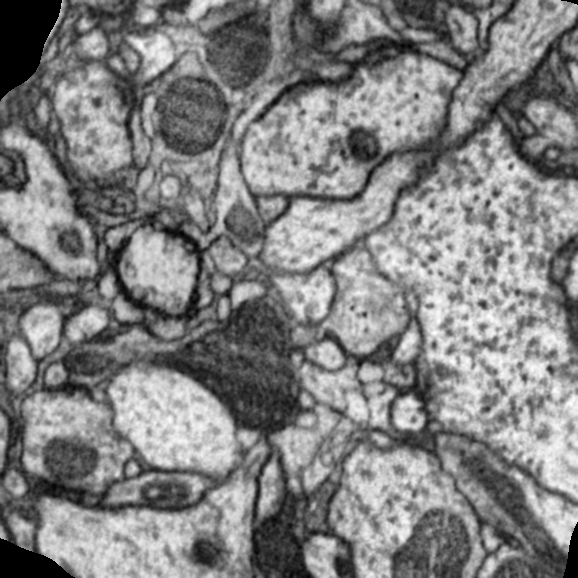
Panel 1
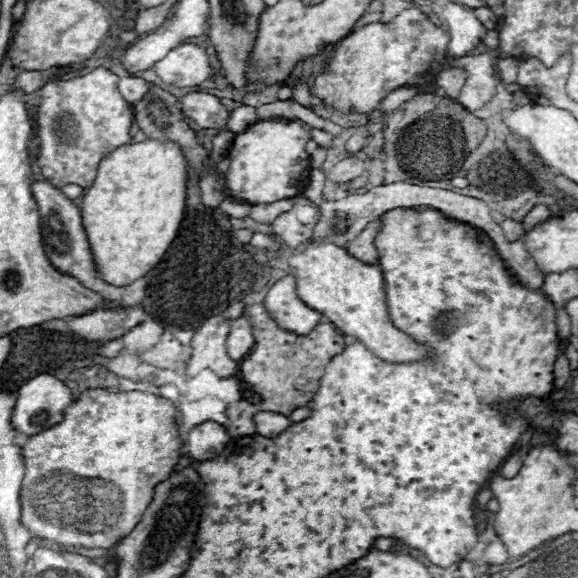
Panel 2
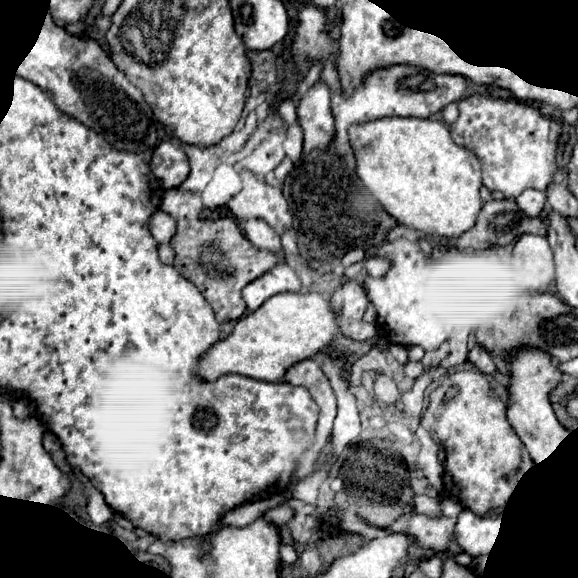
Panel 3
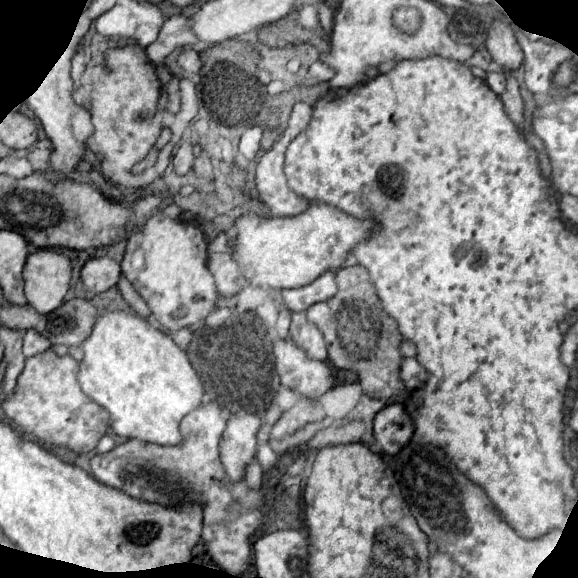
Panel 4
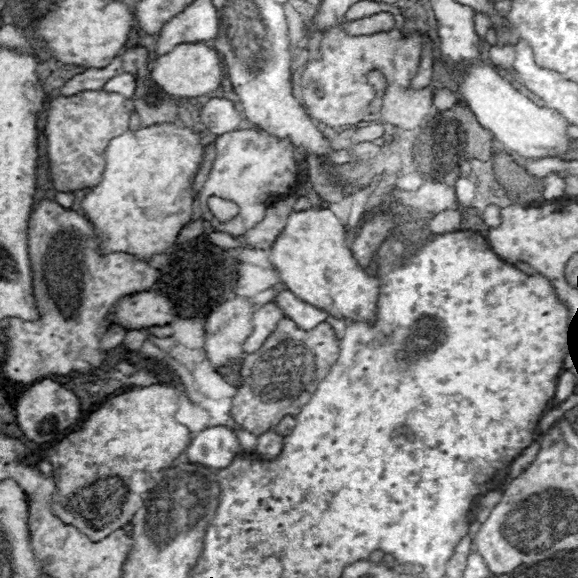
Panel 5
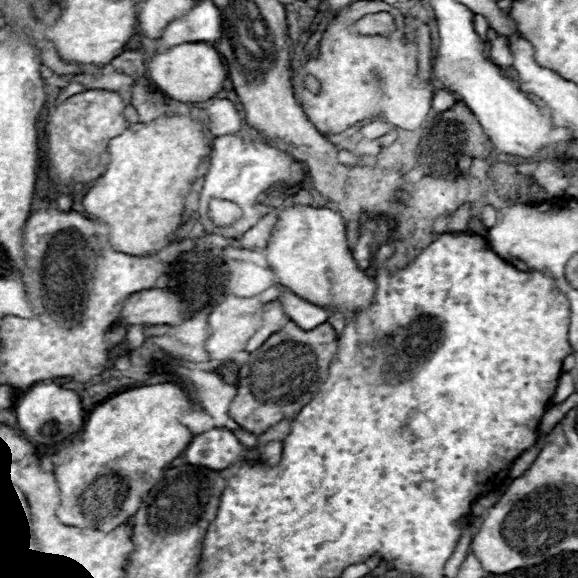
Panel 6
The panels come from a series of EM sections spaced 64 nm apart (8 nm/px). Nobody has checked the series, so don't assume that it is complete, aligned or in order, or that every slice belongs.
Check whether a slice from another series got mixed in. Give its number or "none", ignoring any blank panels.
none

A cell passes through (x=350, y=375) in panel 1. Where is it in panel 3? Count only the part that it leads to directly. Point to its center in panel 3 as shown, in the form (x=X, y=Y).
(x=256, y=200)

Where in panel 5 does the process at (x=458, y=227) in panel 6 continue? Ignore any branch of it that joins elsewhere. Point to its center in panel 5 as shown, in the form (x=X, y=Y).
(x=466, y=190)

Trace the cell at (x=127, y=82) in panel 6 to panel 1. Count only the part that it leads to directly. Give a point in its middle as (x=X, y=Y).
(x=57, y=375)

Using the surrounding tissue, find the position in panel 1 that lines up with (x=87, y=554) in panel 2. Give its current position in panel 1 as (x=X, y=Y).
(x=485, y=558)

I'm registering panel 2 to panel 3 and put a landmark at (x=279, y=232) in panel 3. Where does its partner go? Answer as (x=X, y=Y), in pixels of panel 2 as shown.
(x=238, y=317)

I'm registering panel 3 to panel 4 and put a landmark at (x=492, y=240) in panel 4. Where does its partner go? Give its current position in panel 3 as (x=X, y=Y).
(x=95, y=367)

